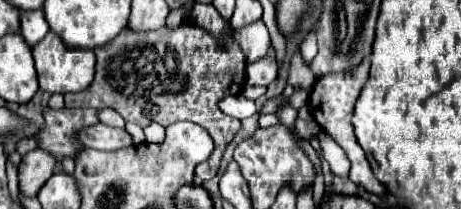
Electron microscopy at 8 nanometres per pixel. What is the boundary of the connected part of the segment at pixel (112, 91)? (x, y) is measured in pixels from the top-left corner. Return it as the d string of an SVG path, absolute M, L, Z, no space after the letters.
M182 23L178 29L168 29L162 27L158 31L150 33L136 33L130 29L124 29L116 39L106 43L104 47L94 49L98 55L98 67L96 67L96 77L94 83L86 91L70 93L64 95L66 107L94 107L94 109L114 109L118 111L126 121L140 125L142 129L150 123L160 123L162 127L168 127L176 121L194 121L196 125L204 127L210 137L214 139L214 155L210 155L204 163L196 167L196 177L206 181L212 179L218 173L222 153L226 145L234 139L234 135L240 129L240 121L234 117L224 115L218 109L218 101L226 95L238 95L244 87L244 67L246 67L246 57L238 43L224 35L224 37L212 37L206 33L206 29L194 25L194 23Z

